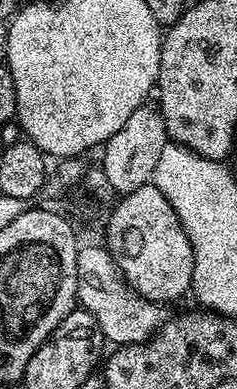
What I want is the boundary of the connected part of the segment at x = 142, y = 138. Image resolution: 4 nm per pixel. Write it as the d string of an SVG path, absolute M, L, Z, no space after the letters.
M146 105L135 109L135 113L127 117L123 129L119 129L119 133L115 133L115 137L111 137L103 145L103 152L105 151L103 170L110 188L113 191L117 190L118 196L123 196L146 186L152 180L149 178L152 175L154 178L158 174L166 142L165 122L161 116L160 106Z

